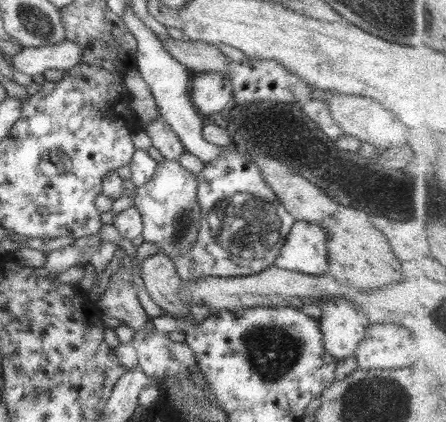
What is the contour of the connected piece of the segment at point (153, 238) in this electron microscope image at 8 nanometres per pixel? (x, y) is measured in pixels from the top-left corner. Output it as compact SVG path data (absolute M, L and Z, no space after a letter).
M164 160L157 163L157 168L150 181L136 187L134 206L138 208L143 219L142 237L148 243L156 243L159 252L174 257L186 255L196 235L200 231L200 203L198 203L198 180L196 175L186 170L178 162Z

